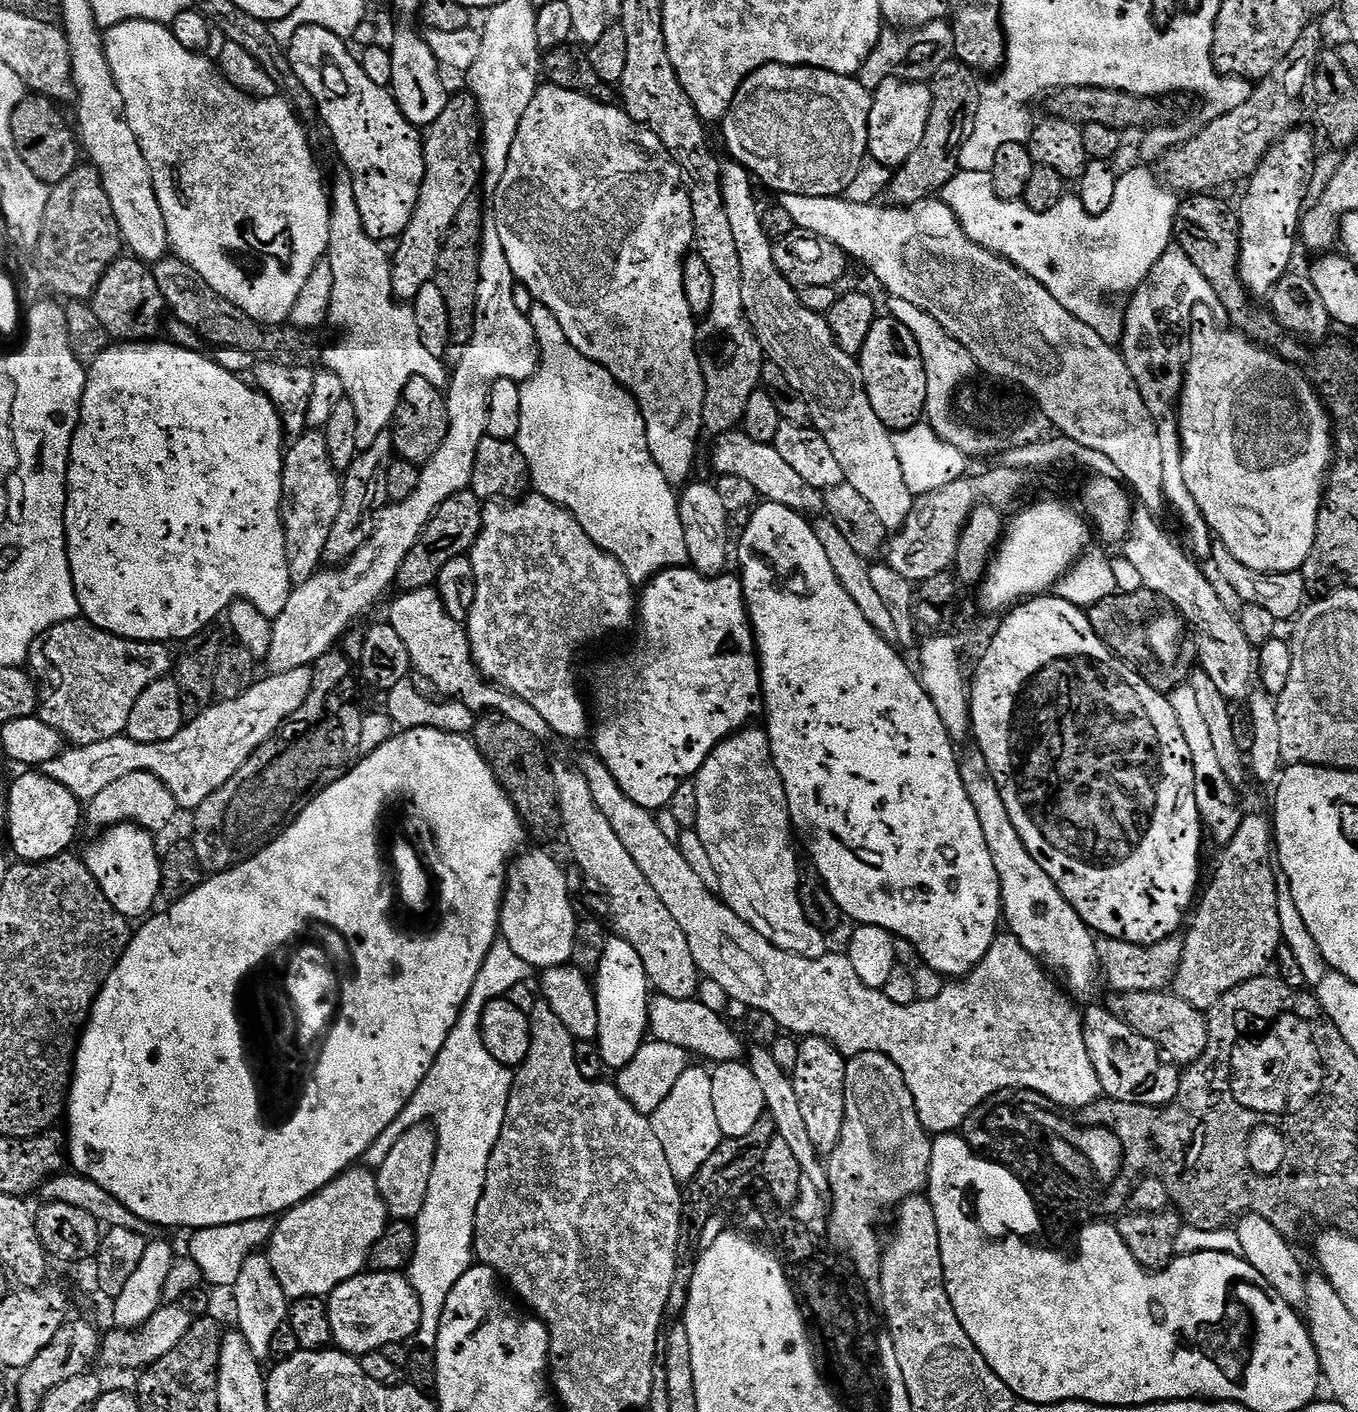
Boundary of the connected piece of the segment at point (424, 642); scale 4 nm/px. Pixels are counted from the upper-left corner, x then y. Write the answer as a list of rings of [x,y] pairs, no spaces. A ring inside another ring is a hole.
[[[435,587],[419,588],[413,592],[401,591],[399,595],[400,597],[393,602],[386,620],[394,626],[394,630],[398,630],[402,642],[406,642],[406,650],[410,650],[415,675],[421,681],[429,680],[440,691],[437,693],[441,697],[462,702],[470,706],[474,713],[491,710],[498,714],[506,714],[506,718],[511,718],[515,724],[522,726],[522,730],[530,730],[530,734],[537,738],[549,735],[546,718],[542,718],[542,714],[538,714],[538,710],[534,710],[530,702],[522,702],[522,698],[496,687],[480,675],[480,669],[476,667],[472,657],[465,625],[450,618]]]

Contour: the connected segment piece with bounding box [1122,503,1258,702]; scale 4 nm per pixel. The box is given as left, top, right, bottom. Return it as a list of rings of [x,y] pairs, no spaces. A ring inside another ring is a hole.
[[[1142,503],[1135,505],[1130,534],[1122,545],[1123,559],[1138,570],[1141,585],[1154,594],[1162,594],[1180,611],[1194,629],[1194,648],[1198,653],[1199,671],[1210,674],[1214,686],[1222,690],[1229,702],[1247,701],[1258,676],[1258,652],[1246,634],[1242,634],[1237,613],[1224,605],[1216,588],[1200,573],[1200,568],[1172,541],[1172,536],[1159,524],[1157,513],[1146,510]]]

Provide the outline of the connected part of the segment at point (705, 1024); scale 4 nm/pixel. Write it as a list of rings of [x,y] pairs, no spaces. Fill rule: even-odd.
[[[656,994],[648,1002],[648,1031],[651,1039],[670,1042],[670,1046],[682,1046],[695,1057],[705,1056],[716,1064],[736,1062],[745,1055],[745,1041],[739,1035],[736,1037],[731,1027],[733,1025],[720,1012],[718,1014],[710,1005],[703,1004],[700,998],[683,1000]]]

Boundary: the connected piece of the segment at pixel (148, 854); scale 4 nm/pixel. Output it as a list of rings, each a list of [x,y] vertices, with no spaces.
[[[115,824],[97,836],[100,837],[82,852],[84,865],[94,874],[94,882],[102,886],[102,894],[110,898],[110,906],[129,922],[147,917],[157,907],[156,900],[161,899],[162,852],[156,849],[157,837],[136,824]]]

